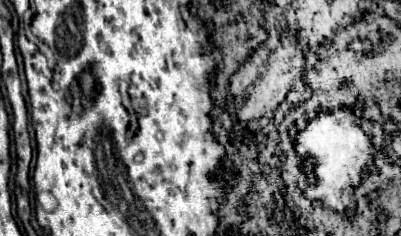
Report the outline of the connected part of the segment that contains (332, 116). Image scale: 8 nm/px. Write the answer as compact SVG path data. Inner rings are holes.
M324 106L318 108L316 118L306 120L306 128L290 128L290 138L296 146L296 154L302 158L300 170L308 176L308 186L304 196L310 200L322 200L322 204L332 212L354 212L356 204L352 200L354 190L374 172L374 160L378 148L374 148L372 134L362 130L362 114L356 106L338 106L326 112Z

